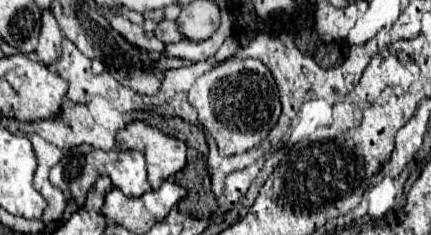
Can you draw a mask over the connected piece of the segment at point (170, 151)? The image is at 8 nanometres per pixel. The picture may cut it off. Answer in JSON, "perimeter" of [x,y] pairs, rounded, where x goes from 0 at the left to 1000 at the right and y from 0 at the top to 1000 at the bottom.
{"perimeter":[[[309,515],[290,549],[271,557],[267,617],[281,643],[318,634],[336,660],[346,779],[355,804],[374,796],[378,770],[420,728],[434,694],[434,617],[425,600],[350,549],[332,515]]]}

